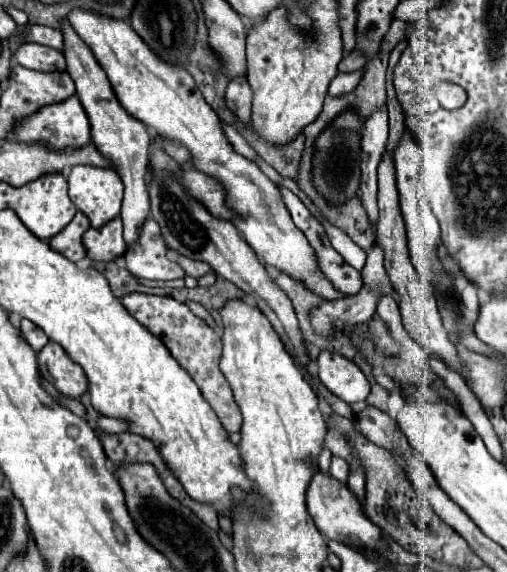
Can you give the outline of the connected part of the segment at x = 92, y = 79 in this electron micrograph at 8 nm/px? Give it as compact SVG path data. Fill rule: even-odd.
M68 22L62 24L62 34L64 34L64 56L66 56L66 72L76 84L76 94L78 100L90 120L90 130L92 130L92 142L96 148L108 156L114 164L116 170L120 170L120 178L126 186L124 192L124 202L122 202L122 224L124 224L124 240L126 244L132 244L138 236L140 224L146 220L150 208L148 208L148 190L146 190L146 168L148 168L148 148L150 148L150 132L148 128L130 116L118 102L112 84L106 78L106 72L100 68L96 58L92 56L90 48L76 36L72 26Z

